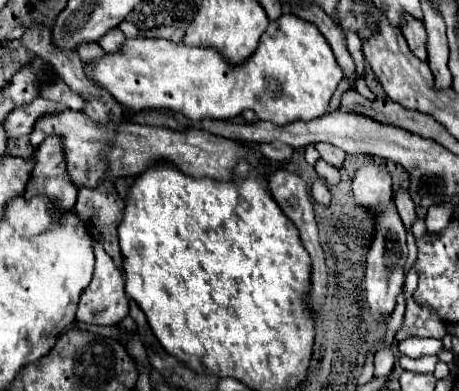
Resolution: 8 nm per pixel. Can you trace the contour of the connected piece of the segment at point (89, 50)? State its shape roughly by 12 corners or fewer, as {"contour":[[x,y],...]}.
{"contour":[[96,42],[84,44],[78,56],[84,64],[92,64],[106,52]]}

